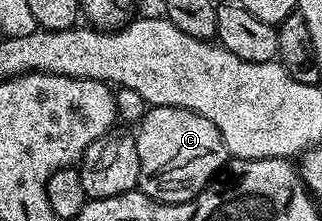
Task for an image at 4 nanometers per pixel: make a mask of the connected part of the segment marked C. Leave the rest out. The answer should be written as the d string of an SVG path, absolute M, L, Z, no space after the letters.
M153 106L134 131L139 161L138 190L158 202L188 202L196 198L226 167L227 145L205 116L185 108Z

